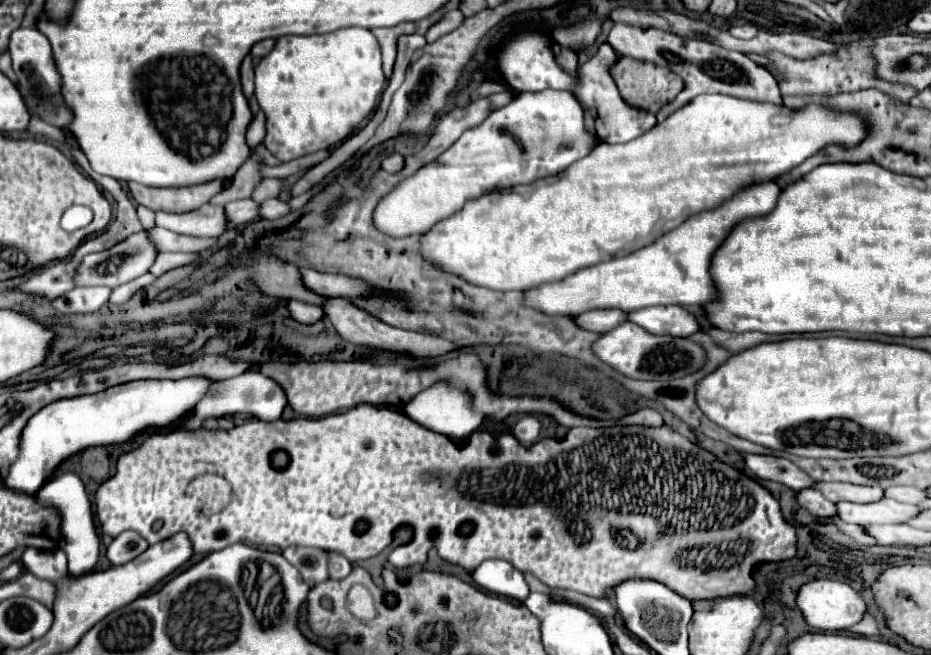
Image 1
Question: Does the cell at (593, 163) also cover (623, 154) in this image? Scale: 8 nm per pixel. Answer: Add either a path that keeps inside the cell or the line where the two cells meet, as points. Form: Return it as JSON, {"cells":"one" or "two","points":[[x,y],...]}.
{"cells":"one","points":[[608,158]]}

